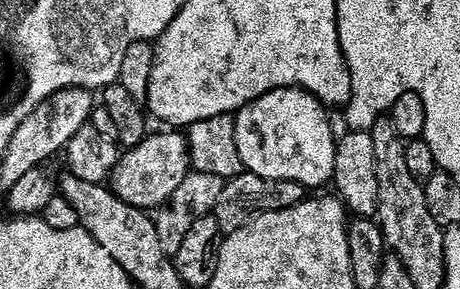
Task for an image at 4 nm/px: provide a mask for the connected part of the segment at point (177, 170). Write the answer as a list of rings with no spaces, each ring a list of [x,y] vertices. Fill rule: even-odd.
[[[177,130],[166,131],[146,135],[137,146],[124,151],[114,166],[111,189],[125,203],[144,210],[158,208],[168,201],[190,172],[188,137]]]

